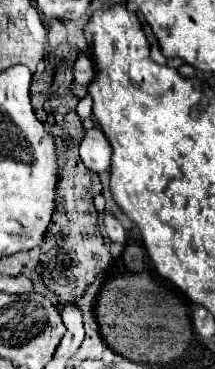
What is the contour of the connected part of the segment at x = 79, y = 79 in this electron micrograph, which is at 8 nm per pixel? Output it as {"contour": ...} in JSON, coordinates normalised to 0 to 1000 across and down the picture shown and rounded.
{"contour":[[[367,146],[367,157],[349,163],[340,179],[340,255],[358,266],[386,266],[405,255],[405,233],[433,222],[442,211],[442,179],[423,168],[423,157],[405,146]]]}

